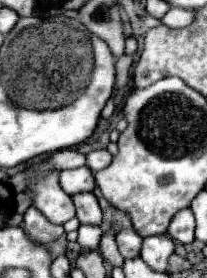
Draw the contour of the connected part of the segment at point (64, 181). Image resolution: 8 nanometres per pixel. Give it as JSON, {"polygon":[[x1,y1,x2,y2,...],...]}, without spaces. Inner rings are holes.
{"polygon":[[88,166,62,170,60,172,60,186,70,196,84,192,84,190,94,190,94,174]]}

